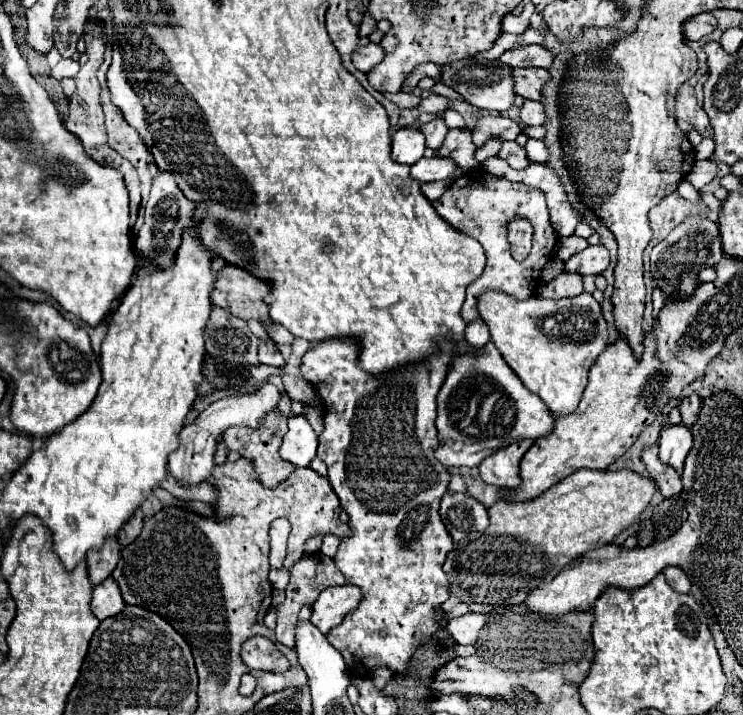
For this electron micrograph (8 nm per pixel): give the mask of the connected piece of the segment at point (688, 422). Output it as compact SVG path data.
M691 395L689 399L685 399L683 403L679 403L679 411L681 411L681 423L685 427L691 427L697 421L701 409L701 399L697 395Z

